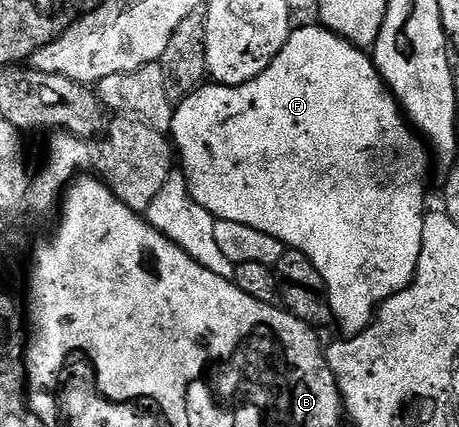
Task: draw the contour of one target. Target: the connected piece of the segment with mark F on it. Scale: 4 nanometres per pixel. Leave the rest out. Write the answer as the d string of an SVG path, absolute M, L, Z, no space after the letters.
M319 25L297 26L272 64L258 77L237 87L202 85L193 95L179 100L172 113L170 139L178 152L179 162L180 159L184 162L182 170L198 205L202 205L217 219L238 221L241 225L250 225L250 229L270 233L270 237L278 237L285 248L310 257L314 269L318 269L324 278L335 326L340 326L345 336L361 335L372 324L380 306L411 285L418 269L418 257L422 253L422 225L426 214L424 182L428 179L430 155L425 140L410 126L367 50L355 47Z

